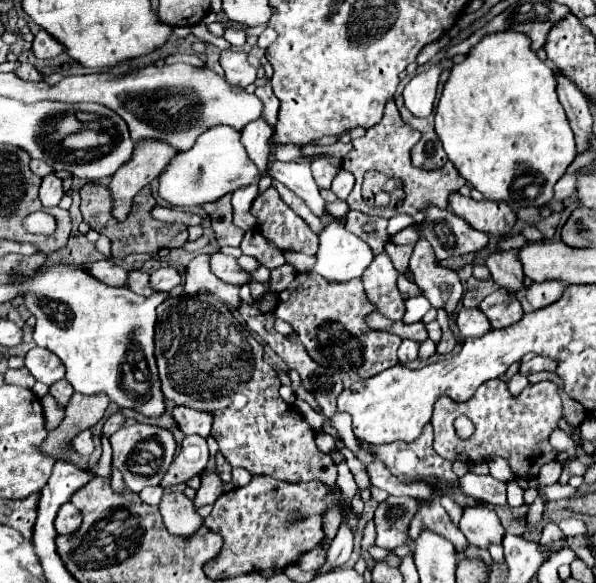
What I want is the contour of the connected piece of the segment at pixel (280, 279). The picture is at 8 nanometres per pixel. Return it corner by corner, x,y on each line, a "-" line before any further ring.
283,264
271,272
271,291
281,292
285,286
289,286
295,278
295,268
291,264

